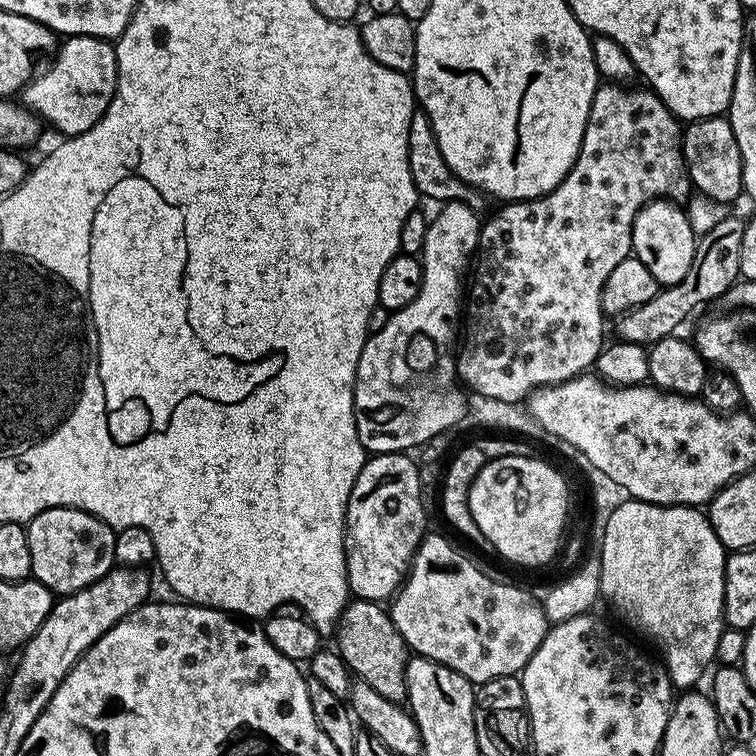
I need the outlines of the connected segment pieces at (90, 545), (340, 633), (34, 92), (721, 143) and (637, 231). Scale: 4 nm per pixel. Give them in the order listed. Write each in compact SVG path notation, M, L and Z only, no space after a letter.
M80 507L42 510L27 525L30 542L31 579L42 582L57 597L71 596L98 578L102 578L116 564L114 542L116 532L106 522L84 512Z
M353 599L345 607L334 629L334 648L356 680L378 690L382 698L390 698L390 702L395 704L404 704L408 699L406 666L410 649L402 634L398 634L391 615L380 608L383 607L377 601Z
M69 36L59 45L54 59L52 68L41 71L24 85L22 103L41 121L49 120L58 131L64 132L60 134L77 136L95 126L116 93L116 49L97 36Z
M712 116L708 120L693 120L683 129L682 147L684 164L692 179L693 189L699 195L714 198L720 204L731 205L731 200L741 199L744 191L742 182L742 154L734 138L734 130L726 118Z
M662 199L652 200L634 218L632 252L654 274L657 285L680 284L694 262L697 242L696 231L690 226L687 211L679 203Z

